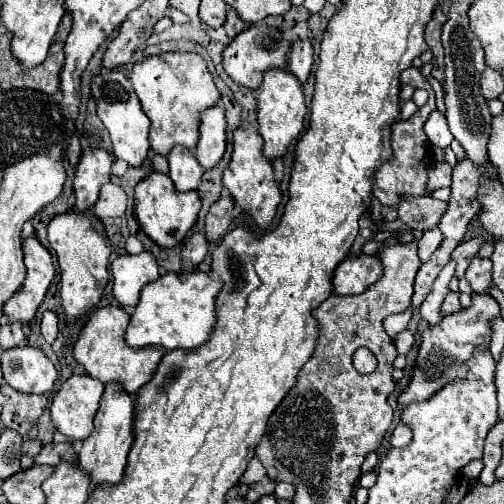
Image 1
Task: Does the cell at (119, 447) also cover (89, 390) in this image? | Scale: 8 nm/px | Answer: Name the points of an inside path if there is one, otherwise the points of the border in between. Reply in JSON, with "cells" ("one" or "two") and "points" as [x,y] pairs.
{"cells":"two","points":[[80,443],[92,434],[92,429],[94,428],[93,420],[99,411],[105,385]]}

